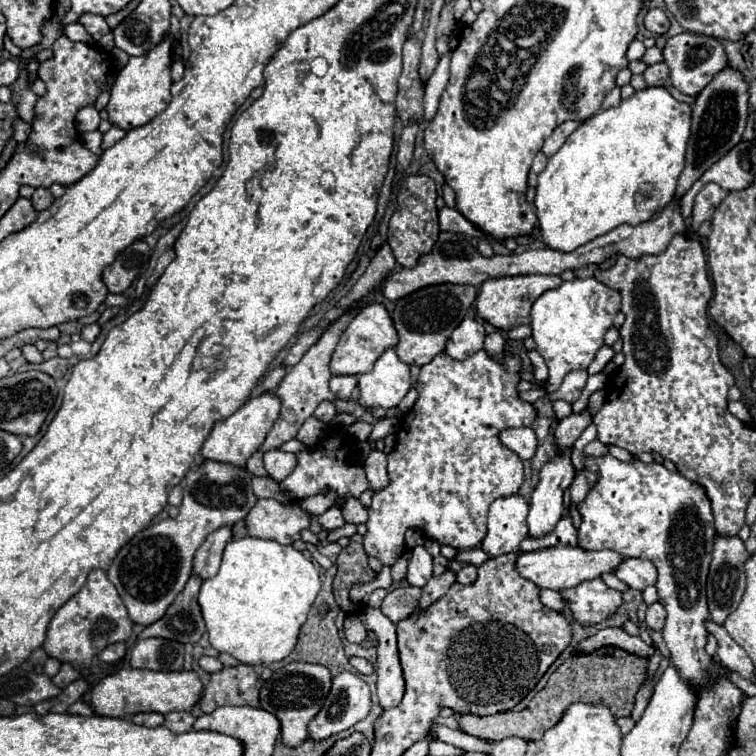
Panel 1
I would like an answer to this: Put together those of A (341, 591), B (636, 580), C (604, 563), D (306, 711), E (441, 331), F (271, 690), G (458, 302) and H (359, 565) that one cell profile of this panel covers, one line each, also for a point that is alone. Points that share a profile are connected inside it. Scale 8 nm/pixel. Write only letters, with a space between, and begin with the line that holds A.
A H
B
C
D F
E G

